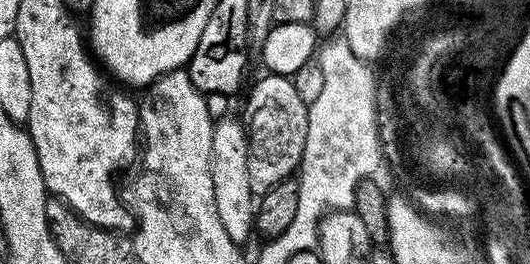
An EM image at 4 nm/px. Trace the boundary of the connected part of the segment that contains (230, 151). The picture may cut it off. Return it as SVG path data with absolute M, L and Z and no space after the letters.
M234 118L217 120L213 124L214 139L210 155L210 175L214 175L214 203L218 203L218 219L226 227L226 235L238 243L244 243L248 236L253 236L256 223L257 198L250 187L248 170L248 134L245 126Z

